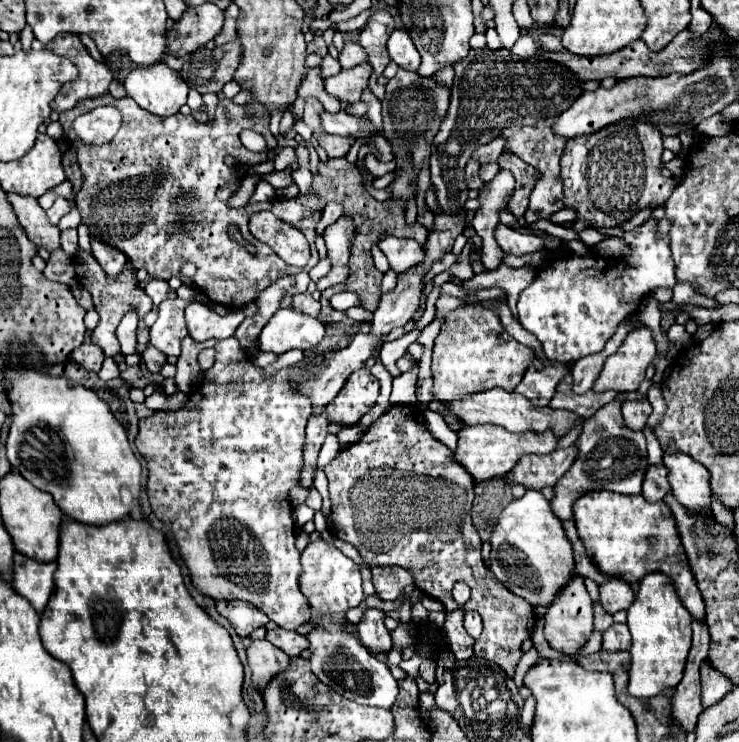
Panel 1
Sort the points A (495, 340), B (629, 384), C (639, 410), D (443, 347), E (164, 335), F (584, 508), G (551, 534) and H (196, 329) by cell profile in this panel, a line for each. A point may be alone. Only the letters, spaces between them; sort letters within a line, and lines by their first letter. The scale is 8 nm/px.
A D
B
C
E
F
G
H

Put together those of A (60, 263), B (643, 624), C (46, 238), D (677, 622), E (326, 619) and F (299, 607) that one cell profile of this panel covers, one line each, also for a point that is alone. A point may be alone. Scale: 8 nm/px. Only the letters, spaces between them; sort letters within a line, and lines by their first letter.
A
B D
C
E
F

